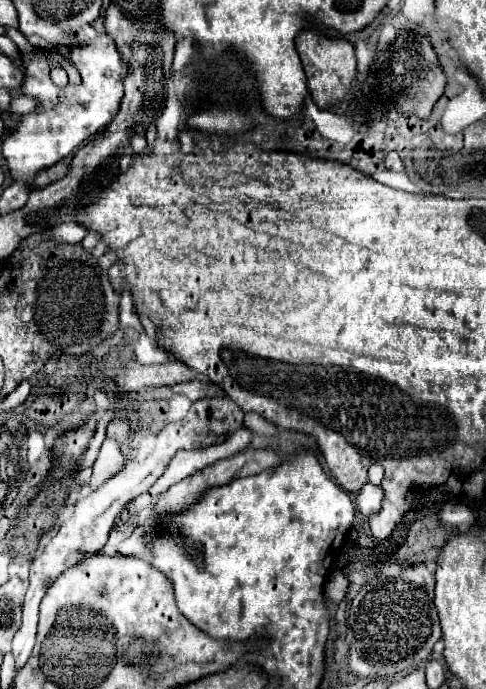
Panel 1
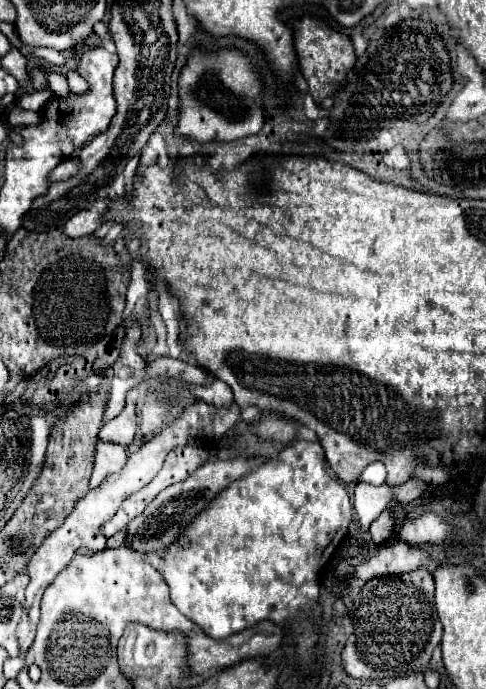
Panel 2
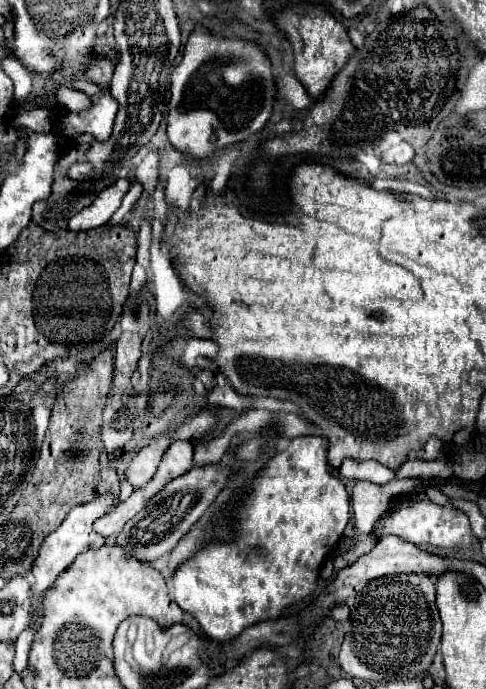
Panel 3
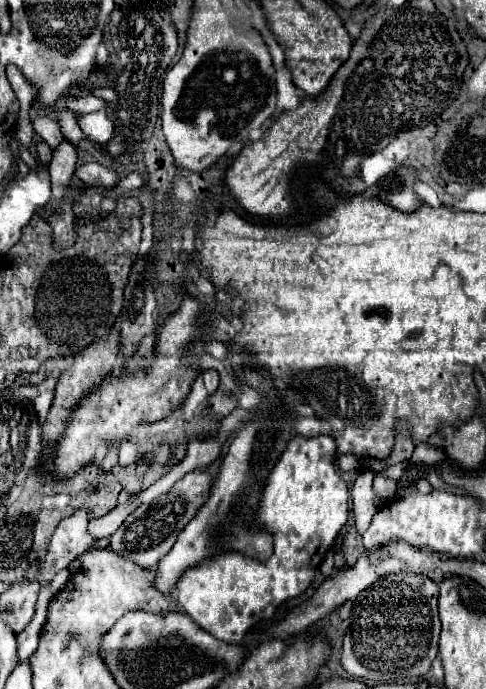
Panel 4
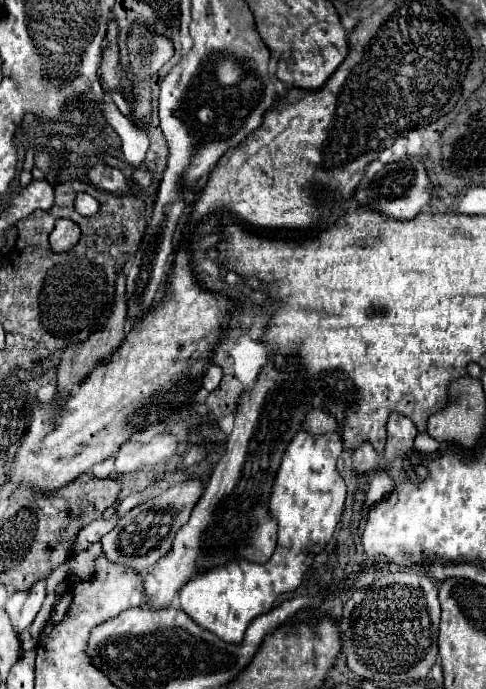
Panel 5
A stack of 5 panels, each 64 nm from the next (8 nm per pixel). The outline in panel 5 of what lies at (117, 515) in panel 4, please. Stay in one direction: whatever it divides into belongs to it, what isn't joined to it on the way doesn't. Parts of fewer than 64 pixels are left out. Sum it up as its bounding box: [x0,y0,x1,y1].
[74,514,118,556]

